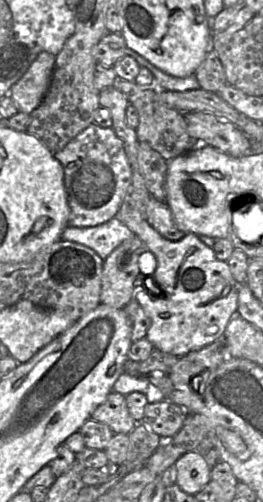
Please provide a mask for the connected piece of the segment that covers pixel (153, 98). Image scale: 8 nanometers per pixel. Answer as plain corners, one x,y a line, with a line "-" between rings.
97,64
94,75
94,83
100,91
107,87
114,87
126,96
129,104
132,104
139,113
139,125
136,128
139,142
148,143
166,161
186,154
195,148
197,139
189,134
184,114
163,104
159,100
156,89
141,87
136,82
127,81
118,76
113,67
100,66
99,64

